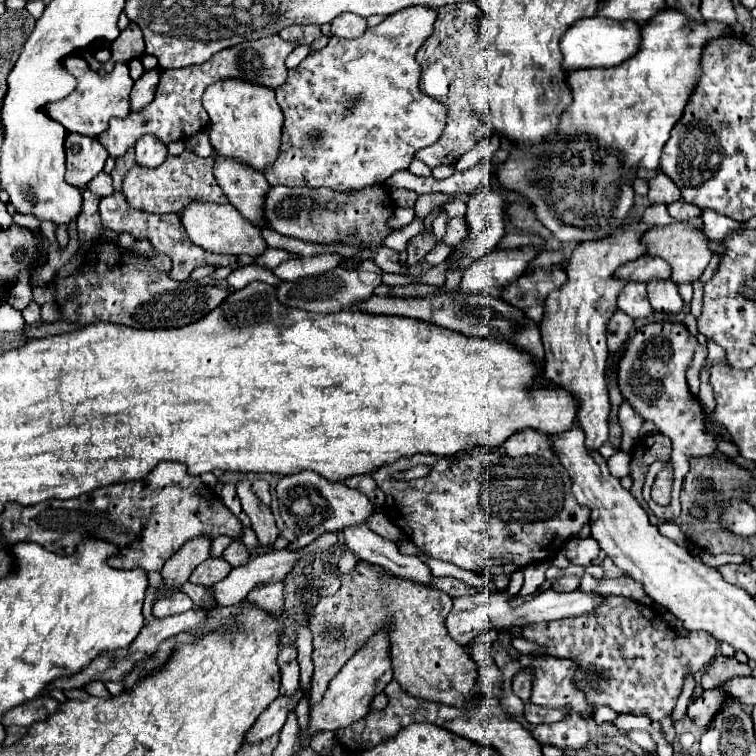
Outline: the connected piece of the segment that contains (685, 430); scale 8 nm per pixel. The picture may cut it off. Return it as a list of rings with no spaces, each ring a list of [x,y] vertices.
[[[652,322],[626,340],[622,356],[618,360],[618,370],[616,370],[618,388],[624,400],[636,410],[638,416],[654,422],[662,434],[672,438],[672,464],[674,464],[672,504],[658,506],[650,498],[650,488],[654,484],[658,470],[664,466],[664,462],[650,464],[646,482],[644,482],[644,500],[660,522],[672,522],[680,516],[678,494],[684,482],[684,474],[688,472],[688,460],[692,456],[710,456],[716,450],[714,436],[706,434],[702,406],[696,400],[696,396],[688,390],[688,384],[686,384],[686,370],[692,362],[696,346],[698,346],[698,340],[690,336],[686,326],[672,324],[672,322]]]

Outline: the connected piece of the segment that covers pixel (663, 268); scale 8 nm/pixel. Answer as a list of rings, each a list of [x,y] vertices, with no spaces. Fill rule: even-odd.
[[[640,256],[638,260],[628,262],[624,268],[616,270],[614,278],[624,280],[624,282],[644,282],[646,284],[652,278],[668,280],[670,278],[670,268],[668,268],[668,264],[664,264],[664,260]]]

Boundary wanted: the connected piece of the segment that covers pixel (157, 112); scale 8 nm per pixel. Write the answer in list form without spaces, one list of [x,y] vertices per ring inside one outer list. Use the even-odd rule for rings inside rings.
[[[268,36],[268,38],[260,38],[254,42],[244,42],[244,44],[236,44],[232,48],[220,50],[212,56],[212,60],[206,60],[204,64],[198,64],[192,68],[164,70],[160,84],[156,88],[154,100],[148,106],[144,106],[140,112],[130,112],[126,118],[112,118],[108,132],[102,132],[98,140],[108,150],[110,156],[118,158],[128,148],[132,148],[136,140],[144,134],[156,136],[166,146],[180,138],[190,138],[196,132],[204,130],[210,122],[202,106],[202,94],[210,84],[220,80],[244,80],[250,84],[260,84],[276,90],[288,78],[288,68],[284,60],[292,50],[294,50],[292,42],[286,42],[280,36]]]

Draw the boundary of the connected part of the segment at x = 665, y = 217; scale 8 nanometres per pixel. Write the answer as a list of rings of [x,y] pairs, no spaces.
[[[654,204],[654,206],[648,206],[648,208],[646,208],[646,212],[644,212],[644,216],[642,216],[640,222],[644,222],[646,226],[668,226],[668,224],[674,224],[674,222],[678,222],[678,220],[674,220],[674,218],[668,214],[666,206]]]

